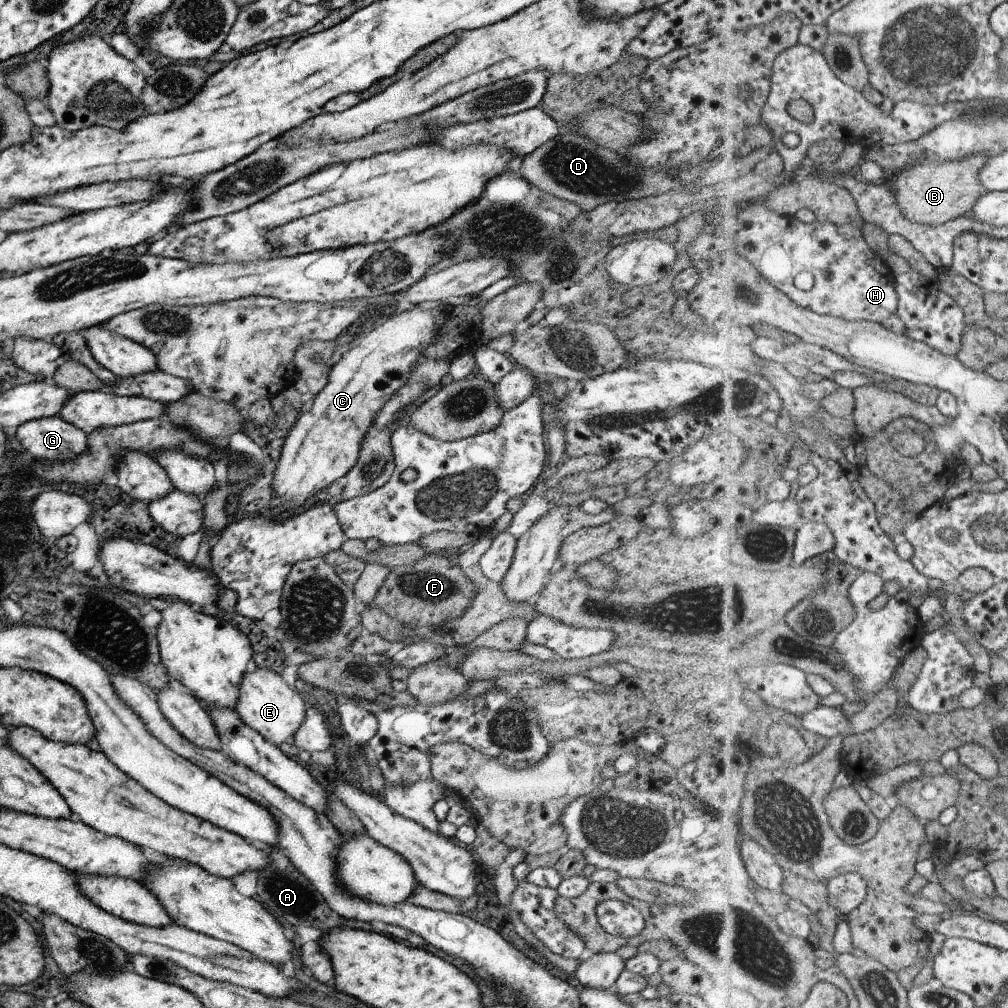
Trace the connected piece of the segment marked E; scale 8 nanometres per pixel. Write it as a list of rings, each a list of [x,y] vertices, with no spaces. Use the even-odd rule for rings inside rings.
[[[255,667],[251,672],[244,672],[238,684],[238,699],[234,704],[234,711],[249,728],[258,732],[265,740],[275,747],[291,743],[297,728],[303,724],[306,716],[306,704],[299,698],[299,694],[281,679],[280,674],[268,668]]]

